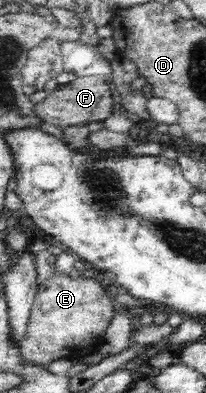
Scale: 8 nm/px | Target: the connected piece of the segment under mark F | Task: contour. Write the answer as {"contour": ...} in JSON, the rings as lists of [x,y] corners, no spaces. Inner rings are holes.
{"contour":[[[102,76],[78,77],[66,85],[61,85],[46,93],[47,96],[41,103],[34,105],[34,112],[43,121],[56,125],[59,129],[69,127],[87,126],[93,121],[104,121],[112,114],[116,101],[112,94],[113,87],[108,79]]]}

